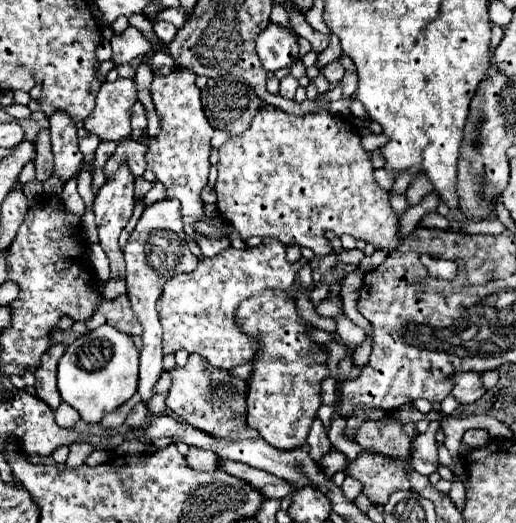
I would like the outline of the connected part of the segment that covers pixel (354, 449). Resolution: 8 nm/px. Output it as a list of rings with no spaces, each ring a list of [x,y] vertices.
[[[335,418],[335,422],[331,422],[331,428],[329,428],[329,440],[333,444],[333,448],[341,454],[347,454],[347,464],[351,464],[361,452],[363,448],[357,444],[357,440],[353,436],[347,436],[345,434],[345,428],[347,428],[347,420],[345,418]]]

